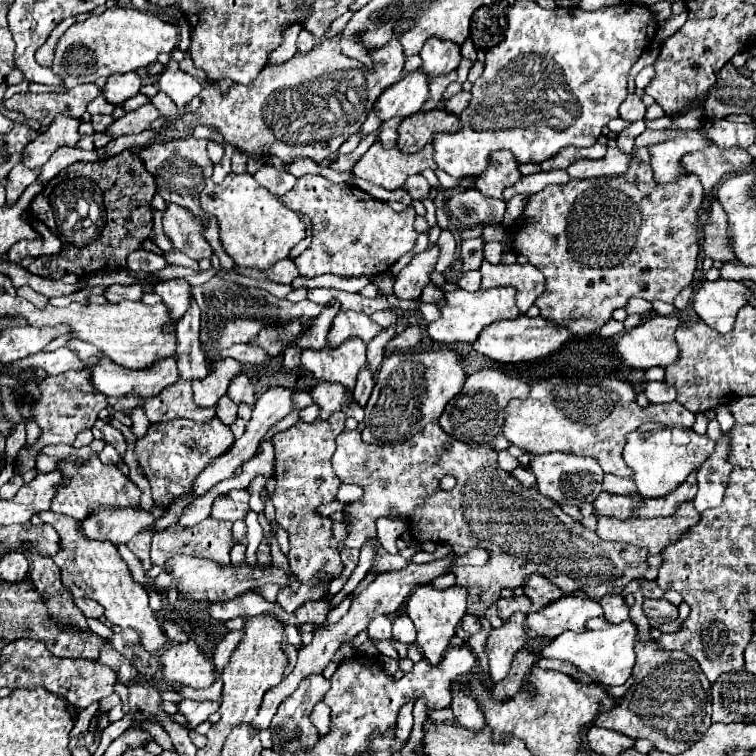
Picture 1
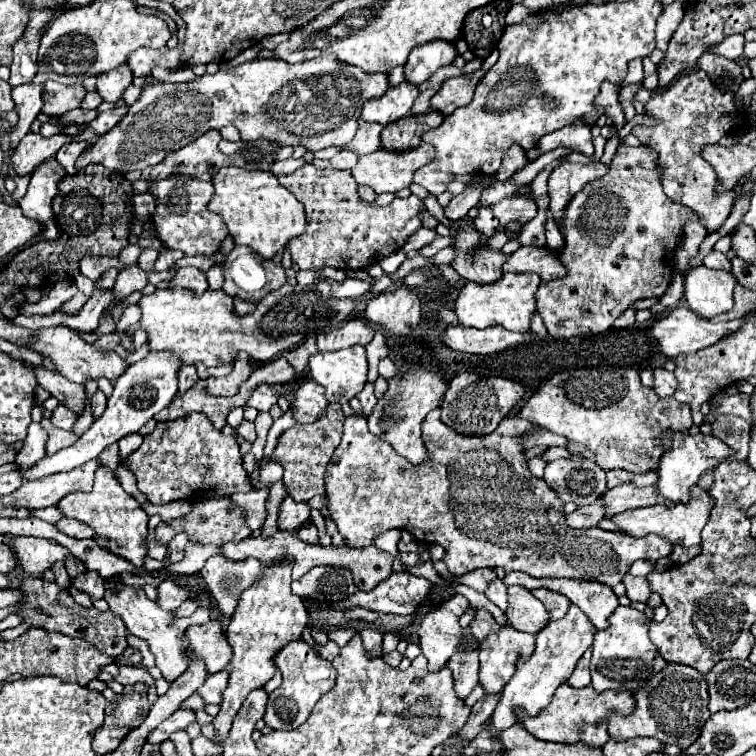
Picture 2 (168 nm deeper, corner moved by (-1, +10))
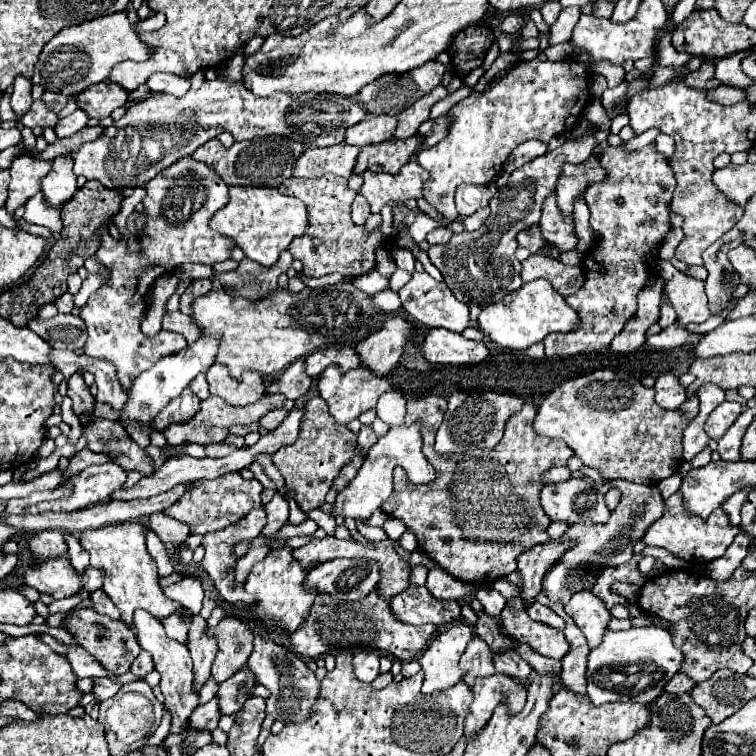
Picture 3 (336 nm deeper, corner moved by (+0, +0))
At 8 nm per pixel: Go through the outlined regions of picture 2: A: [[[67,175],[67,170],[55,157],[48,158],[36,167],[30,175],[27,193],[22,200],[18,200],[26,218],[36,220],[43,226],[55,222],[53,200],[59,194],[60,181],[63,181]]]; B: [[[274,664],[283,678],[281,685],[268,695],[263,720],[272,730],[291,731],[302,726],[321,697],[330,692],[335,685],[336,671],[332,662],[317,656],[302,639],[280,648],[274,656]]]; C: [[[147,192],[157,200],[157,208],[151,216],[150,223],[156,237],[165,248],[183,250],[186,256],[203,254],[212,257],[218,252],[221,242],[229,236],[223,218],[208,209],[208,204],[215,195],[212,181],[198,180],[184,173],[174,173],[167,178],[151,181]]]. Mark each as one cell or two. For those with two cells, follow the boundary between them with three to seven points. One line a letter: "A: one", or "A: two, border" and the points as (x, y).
A: one
B: one
C: one

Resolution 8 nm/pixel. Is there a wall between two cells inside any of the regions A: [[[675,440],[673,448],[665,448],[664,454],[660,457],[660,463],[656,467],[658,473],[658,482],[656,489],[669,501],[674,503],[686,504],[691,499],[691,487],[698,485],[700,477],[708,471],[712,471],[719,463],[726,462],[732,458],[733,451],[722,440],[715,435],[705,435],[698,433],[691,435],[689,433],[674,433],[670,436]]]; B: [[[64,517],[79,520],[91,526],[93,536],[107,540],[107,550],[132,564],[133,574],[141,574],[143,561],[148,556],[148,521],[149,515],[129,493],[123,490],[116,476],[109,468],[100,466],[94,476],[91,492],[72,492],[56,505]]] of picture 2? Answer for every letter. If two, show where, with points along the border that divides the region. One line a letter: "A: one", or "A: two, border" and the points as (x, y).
A: one
B: one

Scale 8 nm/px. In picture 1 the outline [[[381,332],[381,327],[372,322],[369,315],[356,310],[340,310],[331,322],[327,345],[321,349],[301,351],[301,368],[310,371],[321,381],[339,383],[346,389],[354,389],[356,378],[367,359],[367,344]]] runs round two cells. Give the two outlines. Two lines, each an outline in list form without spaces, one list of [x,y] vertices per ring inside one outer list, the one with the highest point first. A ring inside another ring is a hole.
[[[340,310],[331,322],[331,328],[327,335],[329,349],[337,349],[347,338],[357,337],[368,344],[381,332],[381,327],[372,322],[369,315],[356,310]]]
[[[357,337],[347,338],[347,341],[342,342],[337,349],[329,349],[326,345],[321,349],[301,351],[301,368],[310,371],[321,381],[339,383],[339,385],[346,386],[346,389],[354,389],[358,372],[367,360],[367,344]]]

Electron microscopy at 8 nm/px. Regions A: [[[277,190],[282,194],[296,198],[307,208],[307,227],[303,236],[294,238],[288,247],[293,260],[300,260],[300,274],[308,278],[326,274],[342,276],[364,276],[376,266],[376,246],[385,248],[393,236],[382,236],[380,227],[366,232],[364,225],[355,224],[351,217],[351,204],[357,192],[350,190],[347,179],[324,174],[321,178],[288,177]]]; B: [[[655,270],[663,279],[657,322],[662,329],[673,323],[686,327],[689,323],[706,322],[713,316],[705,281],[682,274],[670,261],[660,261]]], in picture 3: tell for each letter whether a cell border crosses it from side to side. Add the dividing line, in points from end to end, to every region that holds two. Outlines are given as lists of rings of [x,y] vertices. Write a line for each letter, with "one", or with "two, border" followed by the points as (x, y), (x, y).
A: one
B: two, border (664, 290), (672, 309), (676, 313), (676, 322)

